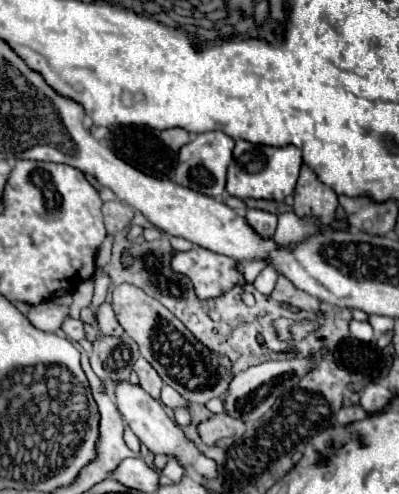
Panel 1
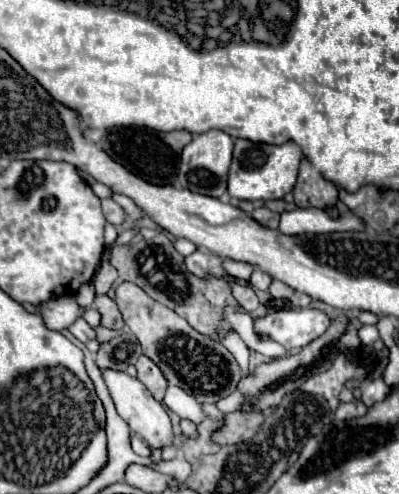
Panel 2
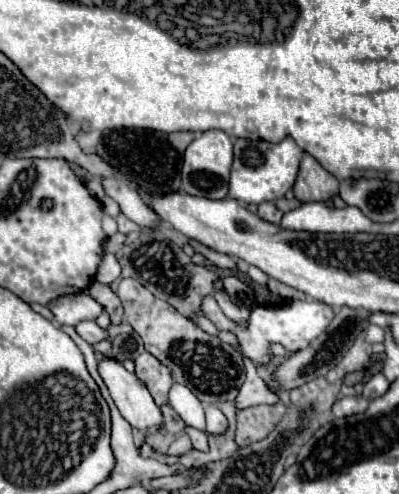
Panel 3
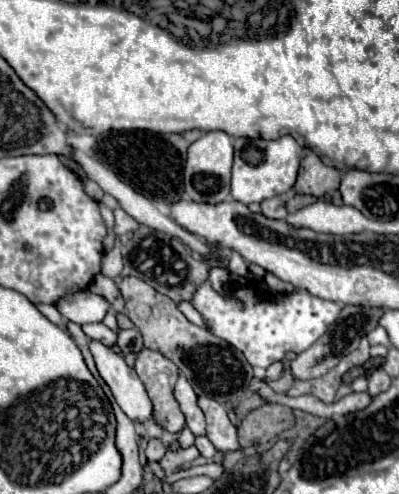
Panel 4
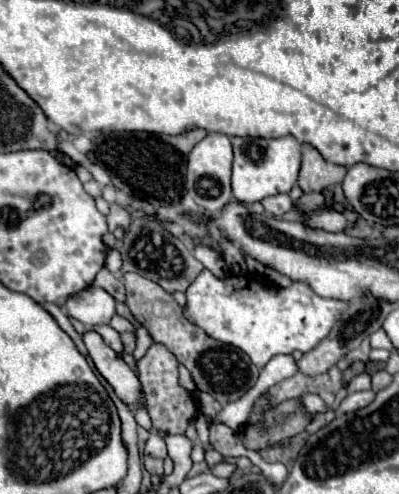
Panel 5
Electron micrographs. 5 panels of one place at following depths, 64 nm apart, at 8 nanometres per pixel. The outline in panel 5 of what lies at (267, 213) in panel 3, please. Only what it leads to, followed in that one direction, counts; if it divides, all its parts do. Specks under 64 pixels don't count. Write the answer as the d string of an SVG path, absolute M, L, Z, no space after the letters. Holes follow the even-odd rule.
M276 194L276 196L264 198L264 200L262 200L262 206L264 206L264 210L266 210L270 216L284 216L286 212L290 212L292 200L290 200L288 194Z

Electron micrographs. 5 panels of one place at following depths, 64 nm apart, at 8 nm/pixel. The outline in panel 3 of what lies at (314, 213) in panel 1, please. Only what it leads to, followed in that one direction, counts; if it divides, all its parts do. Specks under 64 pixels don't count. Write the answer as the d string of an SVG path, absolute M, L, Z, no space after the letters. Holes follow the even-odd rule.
M304 154L294 184L294 196L300 202L328 202L338 194L338 180L328 174L310 154Z

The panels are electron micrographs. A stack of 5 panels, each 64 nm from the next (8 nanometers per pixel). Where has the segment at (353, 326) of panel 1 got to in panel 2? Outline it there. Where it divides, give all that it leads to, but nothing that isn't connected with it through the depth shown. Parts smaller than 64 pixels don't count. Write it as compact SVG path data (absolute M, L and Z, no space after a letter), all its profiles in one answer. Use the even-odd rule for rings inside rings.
M360 326L358 338L362 340L362 344L372 344L372 342L376 342L380 336L378 336L376 326Z

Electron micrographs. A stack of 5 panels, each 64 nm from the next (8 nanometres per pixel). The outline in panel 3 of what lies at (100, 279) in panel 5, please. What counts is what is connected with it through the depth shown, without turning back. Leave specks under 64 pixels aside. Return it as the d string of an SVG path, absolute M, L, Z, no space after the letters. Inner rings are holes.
M92 282L92 286L90 286L90 296L108 312L112 324L122 324L122 322L124 322L122 304L120 304L118 296L116 296L108 286L102 286L102 284L98 284L98 282Z

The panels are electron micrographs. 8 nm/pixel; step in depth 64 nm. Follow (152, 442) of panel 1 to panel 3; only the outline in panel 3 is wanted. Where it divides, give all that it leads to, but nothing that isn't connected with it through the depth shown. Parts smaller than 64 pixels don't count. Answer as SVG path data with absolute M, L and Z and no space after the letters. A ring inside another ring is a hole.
M108 358L98 362L98 372L108 386L120 414L130 422L132 428L148 432L152 426L164 426L164 414L160 406L152 400L146 384L140 382L136 374L130 374L120 362Z

